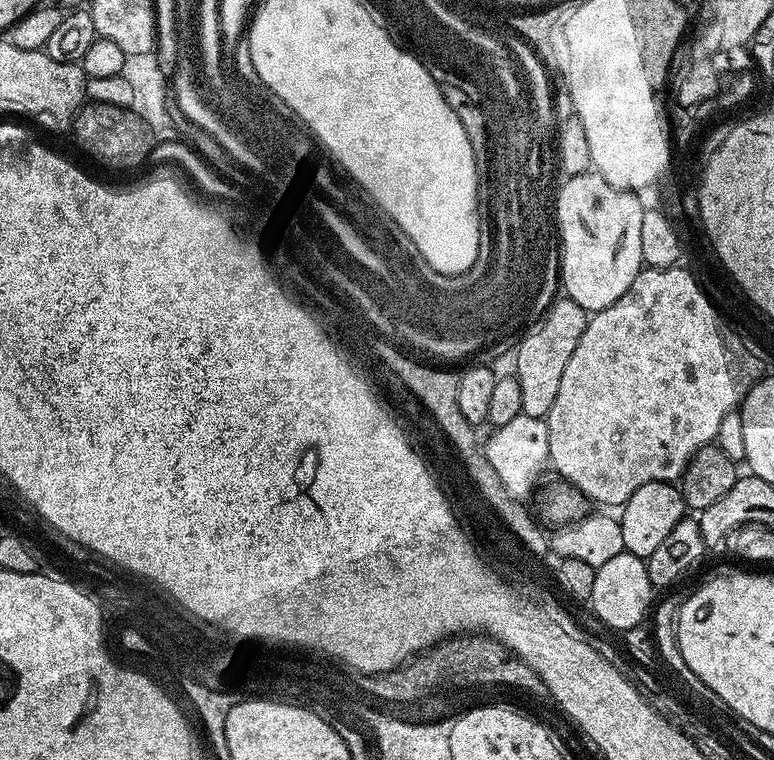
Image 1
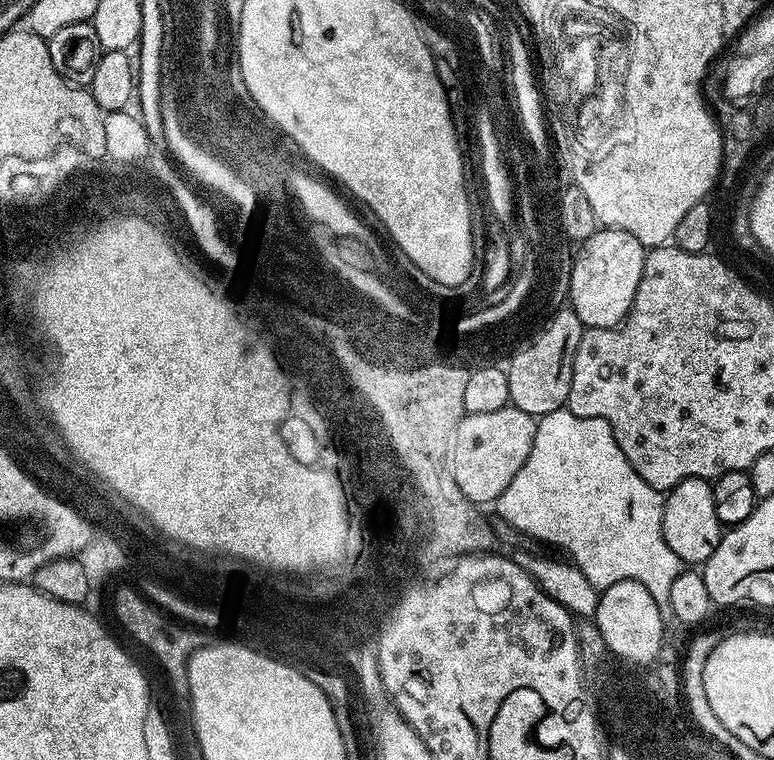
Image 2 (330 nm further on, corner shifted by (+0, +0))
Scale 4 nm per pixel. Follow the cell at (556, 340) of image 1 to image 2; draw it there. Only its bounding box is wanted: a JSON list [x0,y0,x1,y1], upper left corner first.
[506,306,585,418]

